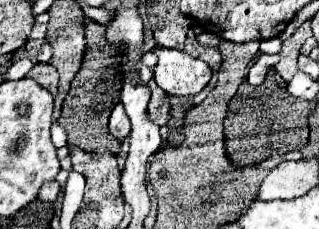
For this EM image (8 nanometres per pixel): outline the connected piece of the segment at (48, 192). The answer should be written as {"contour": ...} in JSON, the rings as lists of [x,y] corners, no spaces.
{"contour":[[[46,181],[46,183],[40,187],[38,197],[40,197],[42,201],[54,201],[56,195],[58,195],[58,191],[60,191],[60,185],[58,185],[56,181]]]}

